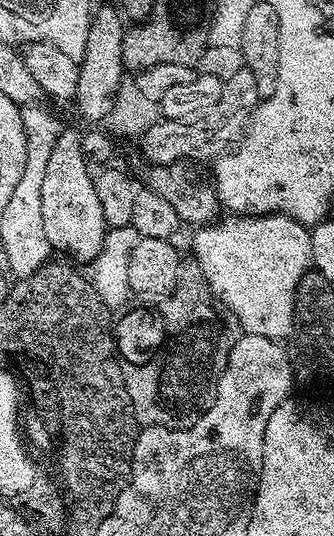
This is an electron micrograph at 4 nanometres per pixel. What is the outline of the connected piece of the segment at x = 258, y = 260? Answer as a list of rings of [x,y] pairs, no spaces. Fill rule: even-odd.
[[[284,213],[225,218],[195,230],[195,264],[200,266],[213,295],[235,315],[236,324],[244,333],[287,338],[296,319],[296,290],[313,268],[309,226]]]

